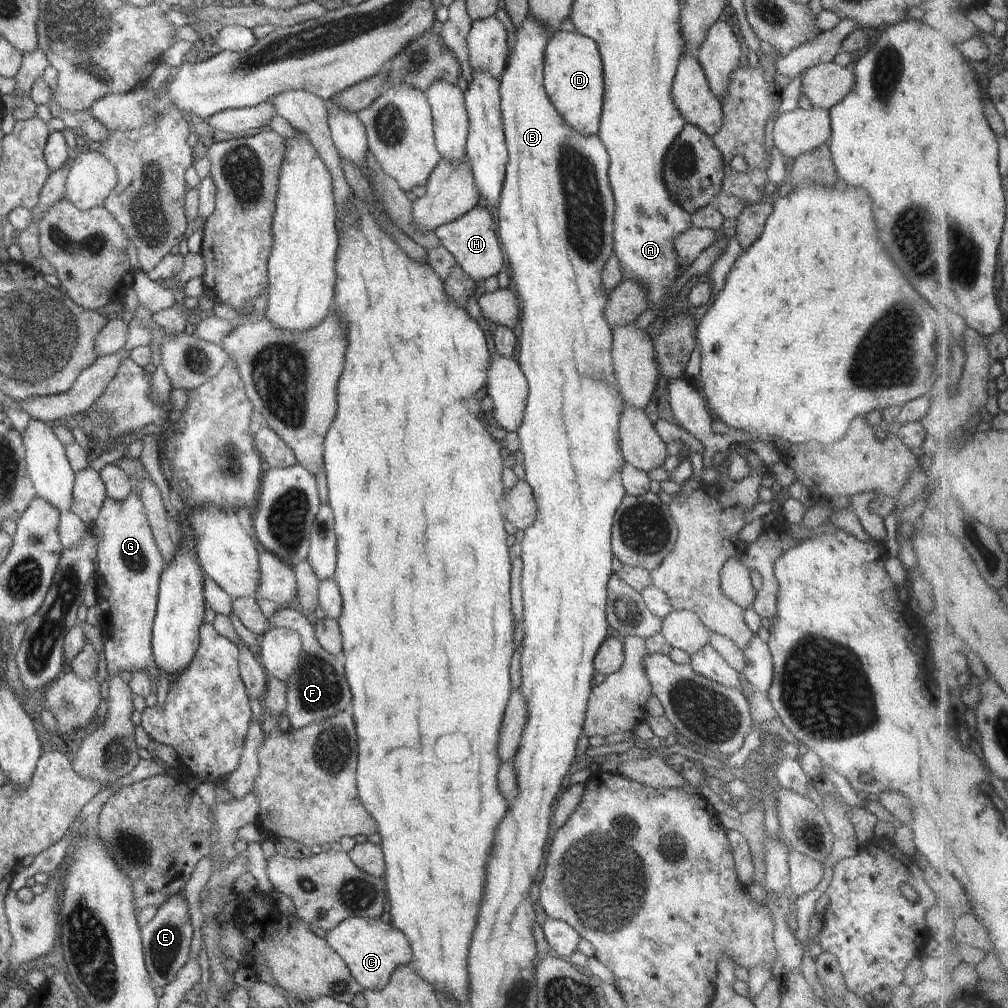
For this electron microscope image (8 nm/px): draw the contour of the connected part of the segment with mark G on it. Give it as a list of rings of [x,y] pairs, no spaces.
[[[132,491],[122,502],[106,497],[98,518],[92,523],[95,535],[99,537],[97,548],[97,587],[99,594],[97,604],[101,608],[110,626],[110,636],[104,641],[105,658],[107,662],[107,680],[112,675],[118,675],[122,670],[148,671],[154,666],[154,655],[151,647],[153,639],[153,622],[157,611],[159,597],[159,582],[165,569],[165,560],[155,543],[147,514],[141,498]]]

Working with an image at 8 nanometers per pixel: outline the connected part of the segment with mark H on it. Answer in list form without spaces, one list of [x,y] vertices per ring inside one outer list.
[[[479,204],[476,205],[464,216],[435,228],[434,234],[436,234],[436,236],[440,239],[441,245],[444,246],[448,252],[452,253],[452,256],[454,256],[456,262],[460,265],[460,268],[462,268],[462,270],[474,282],[498,276],[500,270],[502,270],[502,267],[506,265],[505,256],[497,235],[496,222],[492,219],[492,216],[490,215],[488,209],[486,209],[486,206],[483,207]]]

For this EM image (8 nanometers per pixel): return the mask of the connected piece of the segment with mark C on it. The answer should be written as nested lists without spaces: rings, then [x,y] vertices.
[[[380,917],[347,918],[326,933],[325,941],[342,957],[358,984],[373,991],[382,990],[390,982],[394,969],[409,965],[413,959],[410,943],[404,933],[391,922],[383,922]]]

